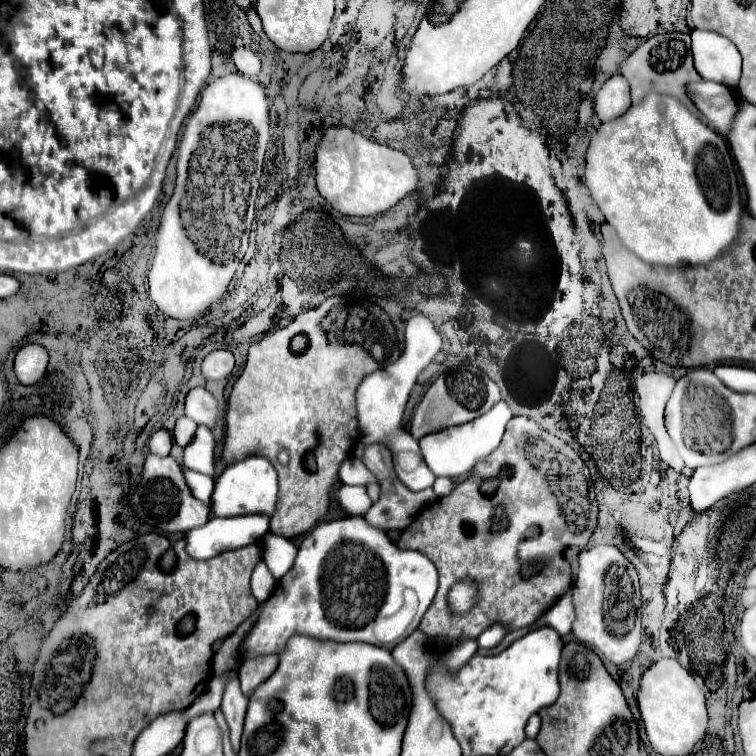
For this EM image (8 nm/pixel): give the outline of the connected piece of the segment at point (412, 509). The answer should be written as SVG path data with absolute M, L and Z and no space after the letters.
M398 478L378 480L378 484L382 488L380 500L372 504L371 508L366 512L366 518L370 520L370 524L374 524L376 528L382 528L382 530L404 530L414 520L420 509L437 500L432 488L420 492L412 492Z

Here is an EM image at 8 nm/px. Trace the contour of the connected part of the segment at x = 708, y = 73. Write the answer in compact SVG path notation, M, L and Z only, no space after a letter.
M692 30L692 54L698 74L704 80L716 80L726 86L738 86L742 58L730 40L714 32Z

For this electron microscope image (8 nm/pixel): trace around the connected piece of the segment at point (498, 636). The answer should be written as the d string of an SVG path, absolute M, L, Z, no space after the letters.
M492 624L492 626L488 626L478 638L476 638L476 642L478 642L478 646L480 648L494 648L494 646L498 646L500 642L502 642L502 638L506 636L506 626L504 624Z

